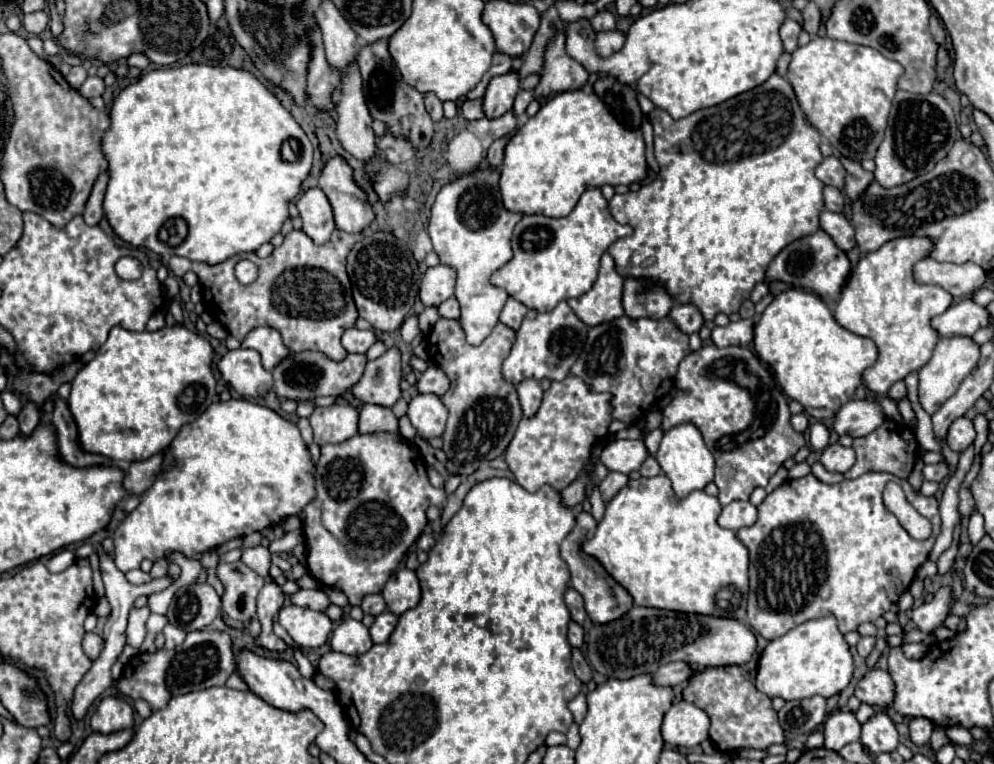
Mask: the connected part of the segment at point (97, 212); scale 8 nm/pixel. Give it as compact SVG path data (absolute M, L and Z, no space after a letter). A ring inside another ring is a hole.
M102 173L96 183L94 183L94 189L86 201L86 209L84 209L84 221L88 225L98 225L102 215L104 215L104 209L102 209L102 201L104 201L104 195L106 195L106 185L108 185L108 179L110 175L108 173Z

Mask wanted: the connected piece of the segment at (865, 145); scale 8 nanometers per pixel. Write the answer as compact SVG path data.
M816 37L808 45L798 47L792 53L792 61L788 65L786 77L794 85L802 111L806 113L808 121L820 131L820 135L824 135L830 141L830 145L838 149L842 157L848 157L852 161L862 161L862 159L874 159L878 145L884 139L888 113L896 93L896 83L902 73L904 73L902 65L886 59L880 51L872 47L834 41L830 37Z

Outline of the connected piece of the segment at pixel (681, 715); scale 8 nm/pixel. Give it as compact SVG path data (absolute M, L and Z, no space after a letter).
M688 701L672 705L662 721L662 737L672 747L694 747L708 739L708 715Z

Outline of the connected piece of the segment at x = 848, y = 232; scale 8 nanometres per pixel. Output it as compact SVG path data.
M822 211L820 215L820 227L834 239L834 243L842 251L850 251L856 247L856 237L854 237L854 227L842 213L830 213Z

